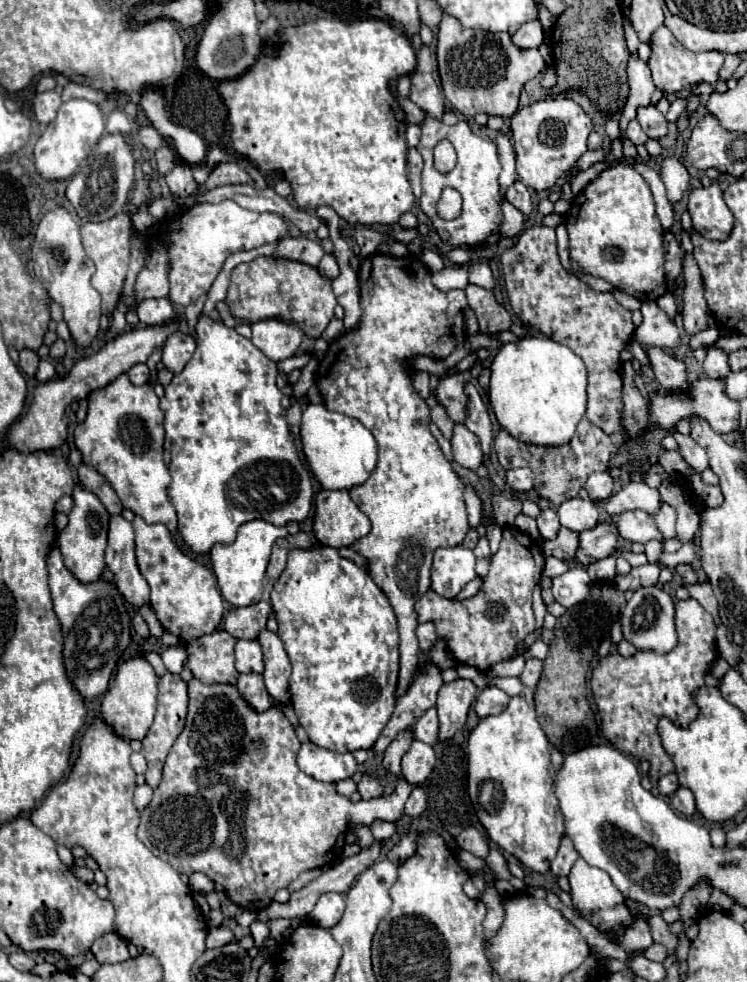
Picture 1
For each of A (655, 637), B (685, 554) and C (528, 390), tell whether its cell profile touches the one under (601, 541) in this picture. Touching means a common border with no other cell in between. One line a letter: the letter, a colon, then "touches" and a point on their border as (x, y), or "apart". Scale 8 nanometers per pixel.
A: apart
B: apart
C: apart

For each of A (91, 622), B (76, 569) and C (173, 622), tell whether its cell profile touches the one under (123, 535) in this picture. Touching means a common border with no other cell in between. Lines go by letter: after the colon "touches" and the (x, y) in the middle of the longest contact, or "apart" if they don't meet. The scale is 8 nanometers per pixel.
A: touches (119, 591)
B: touches (106, 542)
C: touches (137, 563)

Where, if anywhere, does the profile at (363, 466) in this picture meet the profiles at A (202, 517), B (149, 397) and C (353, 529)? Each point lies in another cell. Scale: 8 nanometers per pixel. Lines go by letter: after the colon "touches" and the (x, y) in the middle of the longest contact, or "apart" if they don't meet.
A: touches (309, 469)
B: apart
C: touches (335, 489)

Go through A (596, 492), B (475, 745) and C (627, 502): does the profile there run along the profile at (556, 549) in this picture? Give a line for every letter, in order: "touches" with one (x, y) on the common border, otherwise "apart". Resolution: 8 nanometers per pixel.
A: apart
B: apart
C: apart

